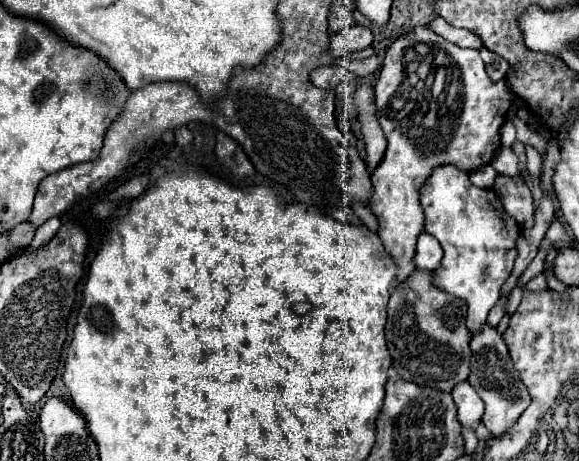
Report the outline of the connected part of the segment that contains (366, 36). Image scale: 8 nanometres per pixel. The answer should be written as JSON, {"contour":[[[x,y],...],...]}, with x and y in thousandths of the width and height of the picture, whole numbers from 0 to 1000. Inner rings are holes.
{"contour":[[[608,54],[598,67],[587,67],[584,76],[573,80],[570,106],[573,106],[577,124],[598,124],[598,119],[604,119],[611,111],[632,106],[642,93],[642,85],[646,85],[646,76],[642,76],[639,63]]]}

